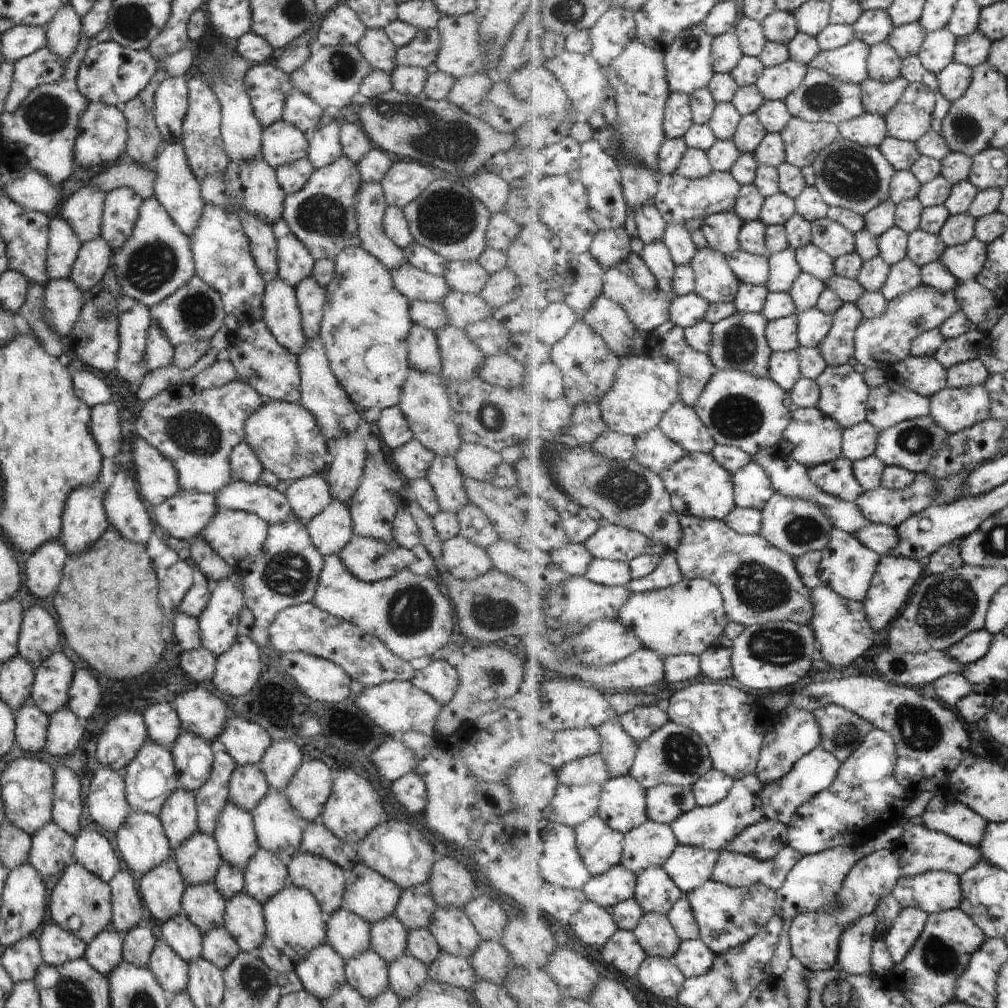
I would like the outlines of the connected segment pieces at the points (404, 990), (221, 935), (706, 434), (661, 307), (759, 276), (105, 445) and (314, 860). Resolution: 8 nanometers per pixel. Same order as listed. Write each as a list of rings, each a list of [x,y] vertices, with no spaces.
[[[407,950],[404,956],[389,964],[389,988],[399,996],[400,1000],[414,997],[429,981],[427,976],[427,966]]]
[[[225,926],[214,927],[203,934],[201,956],[220,970],[223,971],[240,953],[237,940],[234,940]]]
[[[682,400],[669,410],[659,427],[690,453],[710,454],[718,445],[698,411]]]
[[[628,259],[610,269],[605,281],[605,294],[626,309],[640,332],[649,334],[671,320],[672,300],[660,288],[643,289]]]
[[[740,250],[729,254],[727,258],[742,283],[758,286],[769,285],[769,276],[772,274],[772,270],[767,255],[755,255]]]
[[[113,402],[92,408],[90,430],[103,458],[115,457],[122,446],[120,419],[118,409]]]
[[[302,850],[286,865],[289,882],[309,890],[324,916],[331,915],[343,905],[346,877],[338,865]]]

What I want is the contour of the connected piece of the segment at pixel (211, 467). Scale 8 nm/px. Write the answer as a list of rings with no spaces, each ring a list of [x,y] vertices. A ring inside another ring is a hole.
[[[238,380],[206,390],[192,385],[171,385],[141,404],[136,430],[138,436],[174,465],[182,491],[214,494],[233,480],[229,454],[243,442],[243,426],[249,414],[270,401]]]

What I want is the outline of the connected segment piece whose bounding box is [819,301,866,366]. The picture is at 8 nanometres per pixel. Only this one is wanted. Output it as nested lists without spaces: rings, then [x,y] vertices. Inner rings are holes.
[[[845,302],[835,314],[835,323],[828,338],[819,346],[829,366],[844,366],[855,358],[858,327],[866,318],[858,305]]]

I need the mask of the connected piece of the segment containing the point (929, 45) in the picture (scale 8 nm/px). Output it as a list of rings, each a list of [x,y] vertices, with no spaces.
[[[949,27],[931,32],[919,54],[920,58],[930,72],[939,75],[956,61],[958,43],[959,38]]]

